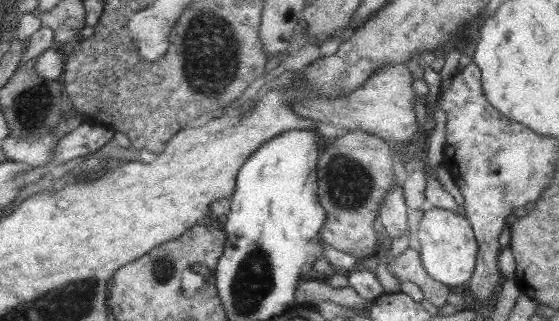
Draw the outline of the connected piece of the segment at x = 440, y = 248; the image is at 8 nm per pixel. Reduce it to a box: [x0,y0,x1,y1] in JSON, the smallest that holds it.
[418,206,478,287]

